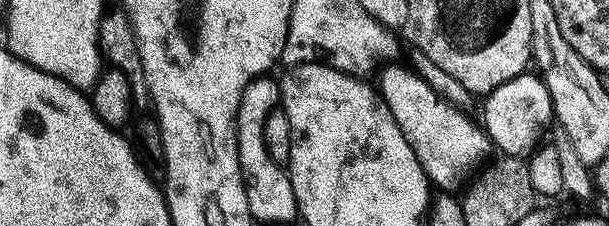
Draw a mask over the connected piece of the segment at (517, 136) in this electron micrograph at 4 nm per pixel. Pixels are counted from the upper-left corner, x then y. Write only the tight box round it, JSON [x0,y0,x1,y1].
[482,73,555,160]

